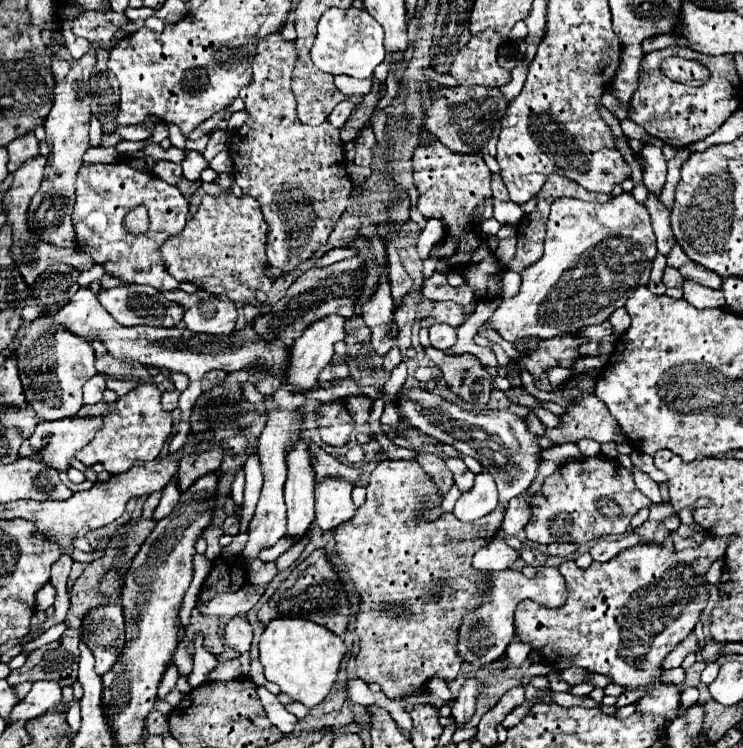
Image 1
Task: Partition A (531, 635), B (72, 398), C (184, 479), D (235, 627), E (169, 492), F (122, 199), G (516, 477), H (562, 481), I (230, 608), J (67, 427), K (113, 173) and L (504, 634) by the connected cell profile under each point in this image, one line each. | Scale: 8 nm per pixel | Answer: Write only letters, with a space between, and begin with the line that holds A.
A
B
C
D
E
F K
G
H
I
J
L

